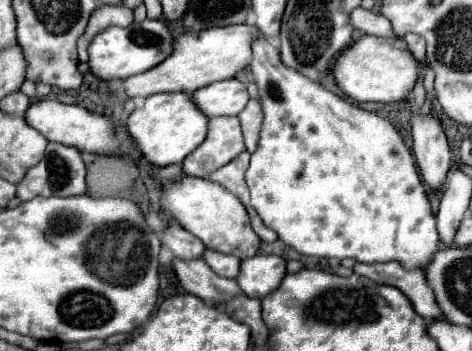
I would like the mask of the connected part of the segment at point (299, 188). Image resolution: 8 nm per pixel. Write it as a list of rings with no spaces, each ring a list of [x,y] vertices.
[[[262,35],[252,43],[252,61],[248,67],[258,87],[264,121],[258,147],[250,157],[246,183],[252,195],[252,207],[264,225],[302,255],[326,259],[350,257],[362,263],[398,261],[406,269],[426,269],[432,255],[438,253],[436,217],[416,171],[414,157],[394,125],[286,67],[280,59],[280,51]]]

